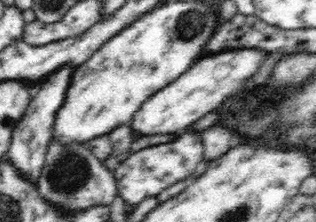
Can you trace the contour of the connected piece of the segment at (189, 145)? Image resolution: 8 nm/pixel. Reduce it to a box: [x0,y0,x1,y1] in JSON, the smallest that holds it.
[115,130,204,206]

